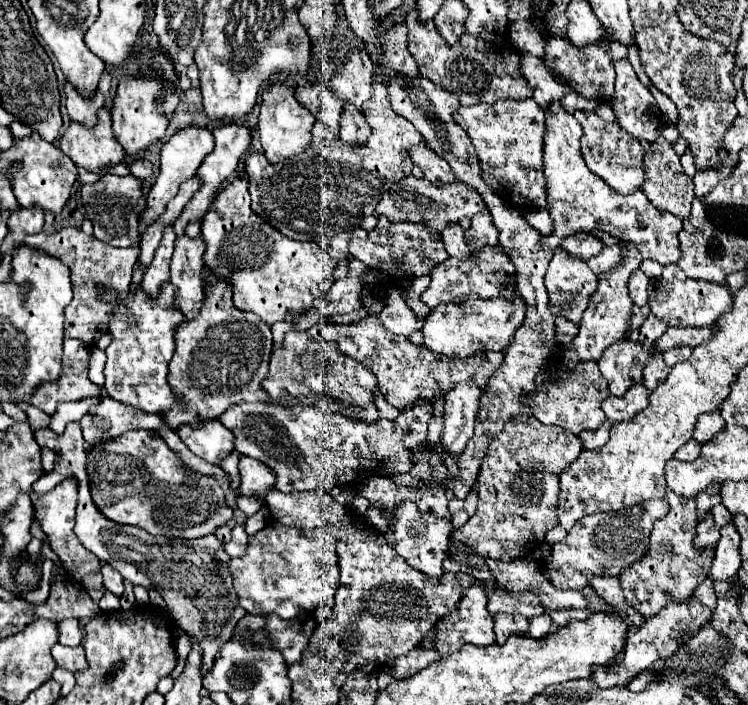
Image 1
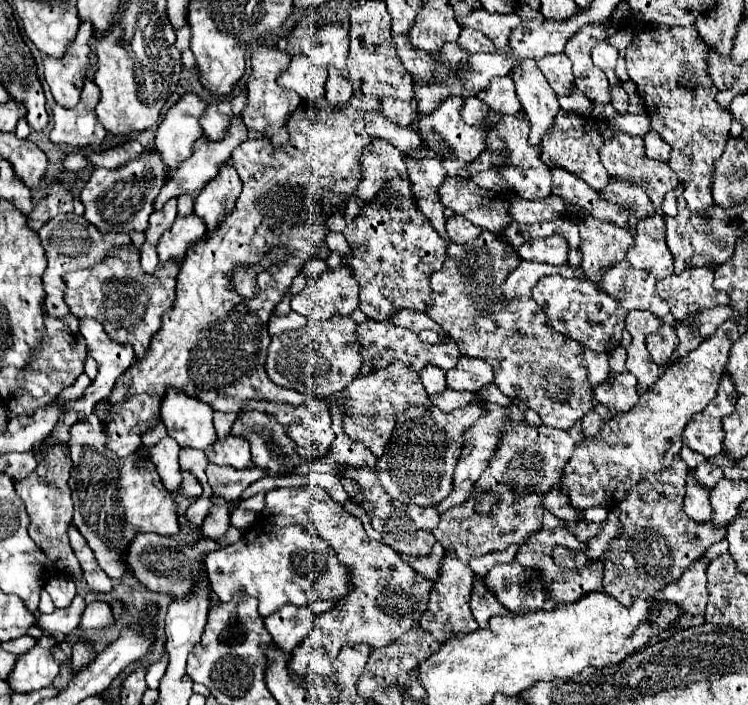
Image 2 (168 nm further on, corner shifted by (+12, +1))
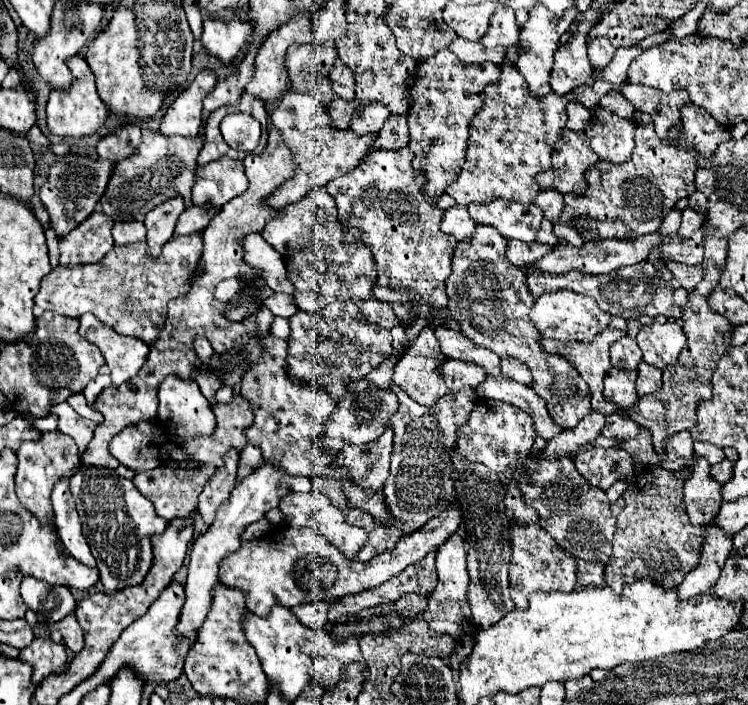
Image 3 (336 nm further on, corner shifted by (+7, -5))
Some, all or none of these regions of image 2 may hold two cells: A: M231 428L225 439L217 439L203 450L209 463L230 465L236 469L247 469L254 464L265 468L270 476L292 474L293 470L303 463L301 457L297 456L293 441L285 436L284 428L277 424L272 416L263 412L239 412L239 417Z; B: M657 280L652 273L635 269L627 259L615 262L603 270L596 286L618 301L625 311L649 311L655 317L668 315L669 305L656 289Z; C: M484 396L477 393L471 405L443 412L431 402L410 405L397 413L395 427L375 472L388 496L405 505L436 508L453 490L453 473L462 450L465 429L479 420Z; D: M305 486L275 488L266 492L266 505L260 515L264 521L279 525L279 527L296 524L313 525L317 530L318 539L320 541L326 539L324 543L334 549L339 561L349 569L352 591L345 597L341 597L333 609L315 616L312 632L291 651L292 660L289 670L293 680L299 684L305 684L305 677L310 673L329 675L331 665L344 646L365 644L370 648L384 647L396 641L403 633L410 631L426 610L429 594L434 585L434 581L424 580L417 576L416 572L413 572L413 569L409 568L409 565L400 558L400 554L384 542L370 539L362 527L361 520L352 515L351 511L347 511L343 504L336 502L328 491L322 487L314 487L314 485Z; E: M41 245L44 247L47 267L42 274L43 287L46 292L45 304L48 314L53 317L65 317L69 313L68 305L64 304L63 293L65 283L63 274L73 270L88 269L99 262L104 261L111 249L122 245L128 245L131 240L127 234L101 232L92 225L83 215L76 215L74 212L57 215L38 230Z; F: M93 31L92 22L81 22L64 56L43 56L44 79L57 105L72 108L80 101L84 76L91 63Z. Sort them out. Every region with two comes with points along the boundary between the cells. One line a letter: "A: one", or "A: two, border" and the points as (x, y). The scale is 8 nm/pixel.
A: two, border (230, 434), (242, 435), (246, 439), (250, 446), (251, 463)
B: one
C: one
D: one
E: one
F: one

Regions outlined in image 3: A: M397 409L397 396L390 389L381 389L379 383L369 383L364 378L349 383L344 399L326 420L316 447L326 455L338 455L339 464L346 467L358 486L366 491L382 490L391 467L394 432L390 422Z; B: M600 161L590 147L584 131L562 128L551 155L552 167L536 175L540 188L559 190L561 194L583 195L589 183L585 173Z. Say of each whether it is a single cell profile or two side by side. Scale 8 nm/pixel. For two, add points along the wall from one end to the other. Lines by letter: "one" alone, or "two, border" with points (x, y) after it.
A: two, border (389, 423), (377, 438), (362, 442), (359, 445), (347, 443), (340, 450), (339, 454)
B: one

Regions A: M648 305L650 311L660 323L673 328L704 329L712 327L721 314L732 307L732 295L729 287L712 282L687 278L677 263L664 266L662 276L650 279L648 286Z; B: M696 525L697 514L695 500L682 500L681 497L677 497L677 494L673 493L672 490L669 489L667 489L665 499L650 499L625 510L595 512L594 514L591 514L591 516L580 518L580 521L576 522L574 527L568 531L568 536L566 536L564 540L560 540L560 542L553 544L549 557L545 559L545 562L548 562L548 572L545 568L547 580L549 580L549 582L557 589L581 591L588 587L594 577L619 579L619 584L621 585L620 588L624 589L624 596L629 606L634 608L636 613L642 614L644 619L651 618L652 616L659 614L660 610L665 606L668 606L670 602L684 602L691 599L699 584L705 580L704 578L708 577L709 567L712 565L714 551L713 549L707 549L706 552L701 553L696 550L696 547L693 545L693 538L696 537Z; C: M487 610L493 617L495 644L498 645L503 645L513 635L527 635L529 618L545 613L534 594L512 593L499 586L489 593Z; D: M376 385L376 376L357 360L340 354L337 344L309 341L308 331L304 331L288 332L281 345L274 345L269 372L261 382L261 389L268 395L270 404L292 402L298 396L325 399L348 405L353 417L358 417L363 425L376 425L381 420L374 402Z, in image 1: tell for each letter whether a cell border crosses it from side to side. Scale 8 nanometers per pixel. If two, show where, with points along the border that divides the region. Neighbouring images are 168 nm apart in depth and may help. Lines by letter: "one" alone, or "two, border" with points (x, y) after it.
A: one
B: two, border (666, 498), (670, 507), (653, 525), (645, 556), (634, 564), (629, 565), (619, 578)
C: two, border (493, 617), (503, 612), (522, 614), (528, 618)
D: one

